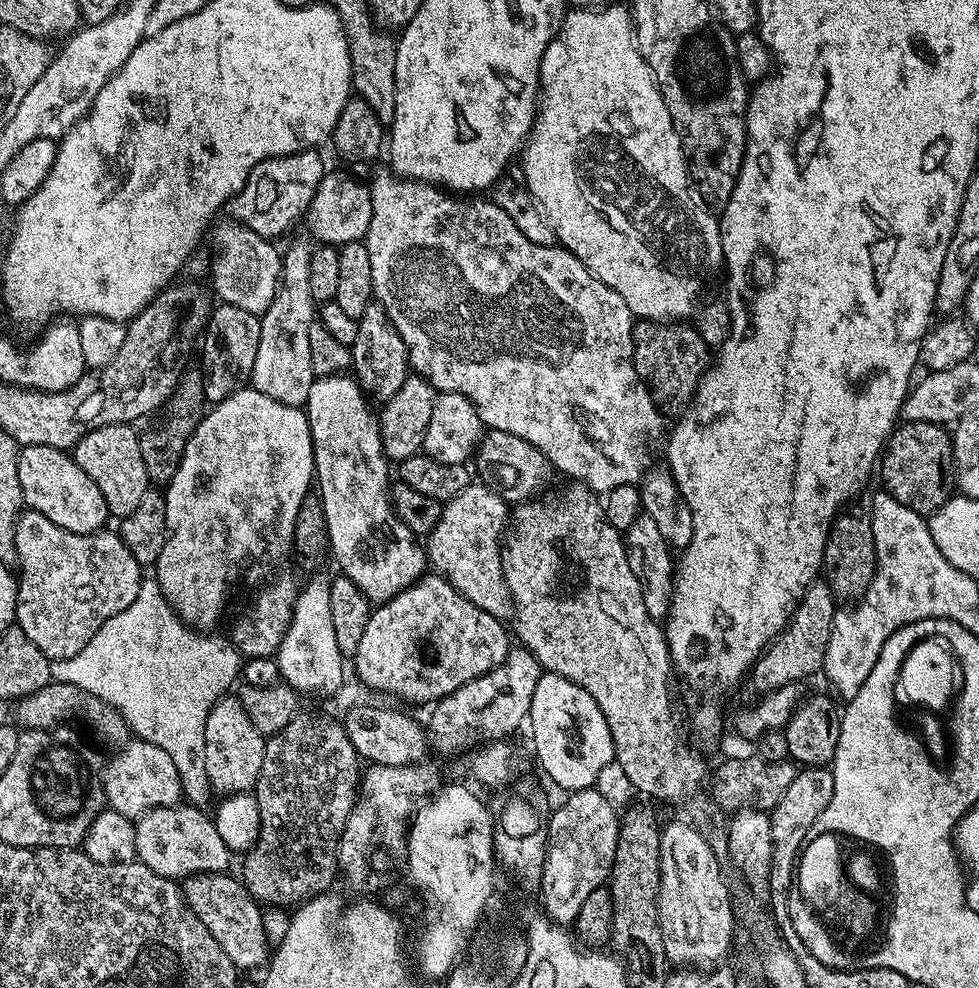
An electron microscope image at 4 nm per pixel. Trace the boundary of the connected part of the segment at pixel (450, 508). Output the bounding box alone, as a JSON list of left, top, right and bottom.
[426,482,513,622]

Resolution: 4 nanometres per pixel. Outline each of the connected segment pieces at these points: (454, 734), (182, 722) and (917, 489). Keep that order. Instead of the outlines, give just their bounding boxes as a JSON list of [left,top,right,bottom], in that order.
[[426,646,542,754],[51,578,242,810],[878,421,952,514]]

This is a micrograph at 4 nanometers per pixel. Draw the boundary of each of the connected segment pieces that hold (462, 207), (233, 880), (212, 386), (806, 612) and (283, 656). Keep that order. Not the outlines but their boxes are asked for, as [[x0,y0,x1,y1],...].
[[363,170,662,494],[182,872,270,969],[202,303,262,402],[750,582,838,694],[275,580,346,697]]

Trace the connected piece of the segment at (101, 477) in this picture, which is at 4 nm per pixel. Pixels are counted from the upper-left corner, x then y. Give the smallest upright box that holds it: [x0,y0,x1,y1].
[74,424,150,518]

